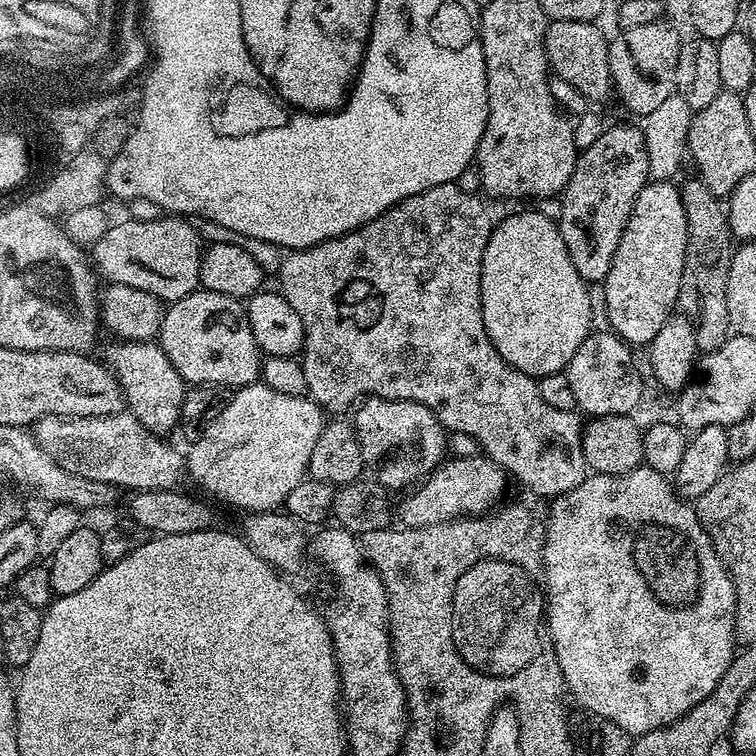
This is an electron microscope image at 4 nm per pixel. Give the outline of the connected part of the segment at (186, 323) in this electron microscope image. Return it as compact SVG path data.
M197 290L186 298L171 301L164 309L158 343L166 358L174 362L174 370L189 385L214 384L235 390L261 379L262 353L254 340L254 330L250 330L245 305L237 297Z

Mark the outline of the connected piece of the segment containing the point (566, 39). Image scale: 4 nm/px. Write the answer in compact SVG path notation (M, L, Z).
M554 20L549 23L544 39L549 69L555 75L557 72L570 87L577 88L588 100L604 100L614 92L608 61L610 40L609 37L604 37L604 32L598 25L599 23L587 20Z

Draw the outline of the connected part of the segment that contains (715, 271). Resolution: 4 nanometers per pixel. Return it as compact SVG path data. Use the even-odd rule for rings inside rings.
M699 178L679 185L682 206L686 210L688 241L682 266L682 286L678 290L678 308L696 331L696 346L701 353L713 352L730 335L726 314L726 282L734 251L734 237L728 229L728 214L721 197L710 194Z

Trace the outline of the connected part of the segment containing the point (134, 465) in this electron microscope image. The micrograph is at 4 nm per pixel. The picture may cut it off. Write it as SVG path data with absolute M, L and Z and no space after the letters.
M127 410L115 412L112 416L44 416L36 421L34 425L34 437L42 450L46 450L46 454L50 454L50 458L54 458L54 462L58 466L62 466L62 470L66 470L70 474L76 474L78 478L88 478L90 482L106 482L120 490L123 490L123 488L128 488L127 490L143 490L146 488L170 488L176 490L181 487L180 479L183 481L186 476L185 453L183 451L175 452L164 441L167 439L161 438L157 433L151 432L146 426L142 426L142 422L138 422L138 418L134 418L131 412Z

